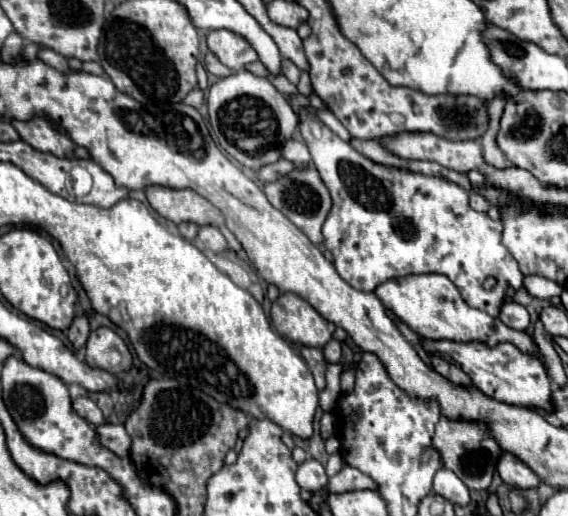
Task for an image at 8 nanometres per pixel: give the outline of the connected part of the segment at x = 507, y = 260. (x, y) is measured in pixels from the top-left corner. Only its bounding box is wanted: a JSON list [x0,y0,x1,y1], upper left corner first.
[289,96,523,318]

